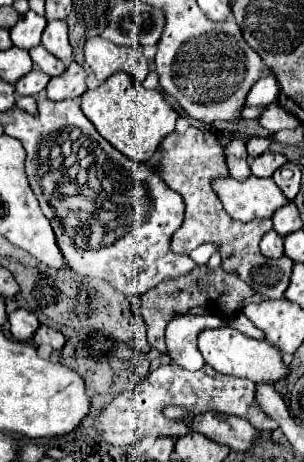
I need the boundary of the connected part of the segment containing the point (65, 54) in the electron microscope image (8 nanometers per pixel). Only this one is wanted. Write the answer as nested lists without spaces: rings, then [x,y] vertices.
[[[50,21],[46,25],[46,31],[42,35],[42,45],[56,55],[58,59],[62,59],[64,63],[70,63],[72,59],[72,47],[68,43],[68,25],[66,21]]]

